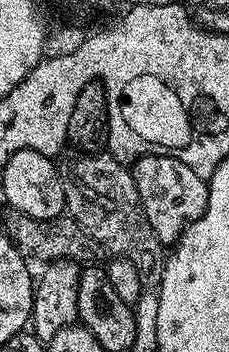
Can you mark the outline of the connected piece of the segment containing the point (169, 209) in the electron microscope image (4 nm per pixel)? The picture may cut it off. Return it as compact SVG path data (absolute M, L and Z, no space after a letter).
M142 155L132 164L131 170L143 201L143 213L147 213L147 221L151 221L151 229L155 229L161 243L176 244L179 227L173 223L194 223L205 212L209 200L208 182L175 155Z

